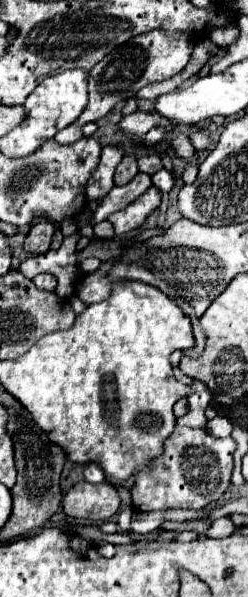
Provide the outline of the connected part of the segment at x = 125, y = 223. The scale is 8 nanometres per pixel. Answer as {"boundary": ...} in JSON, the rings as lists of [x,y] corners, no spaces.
{"boundary":[[[150,187],[136,201],[132,201],[124,211],[112,213],[108,219],[112,221],[116,235],[122,235],[126,231],[140,227],[146,221],[146,217],[160,205],[160,199],[162,199],[162,195],[158,193],[158,189]]]}

